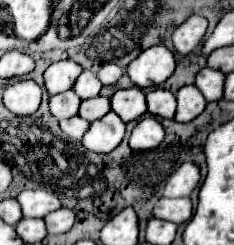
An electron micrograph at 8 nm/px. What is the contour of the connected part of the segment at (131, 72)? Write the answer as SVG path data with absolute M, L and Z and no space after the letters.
M157 45L157 47L145 49L137 57L137 61L133 61L133 65L129 65L127 75L141 89L159 87L173 75L175 65L177 63L175 63L173 53L165 45Z

